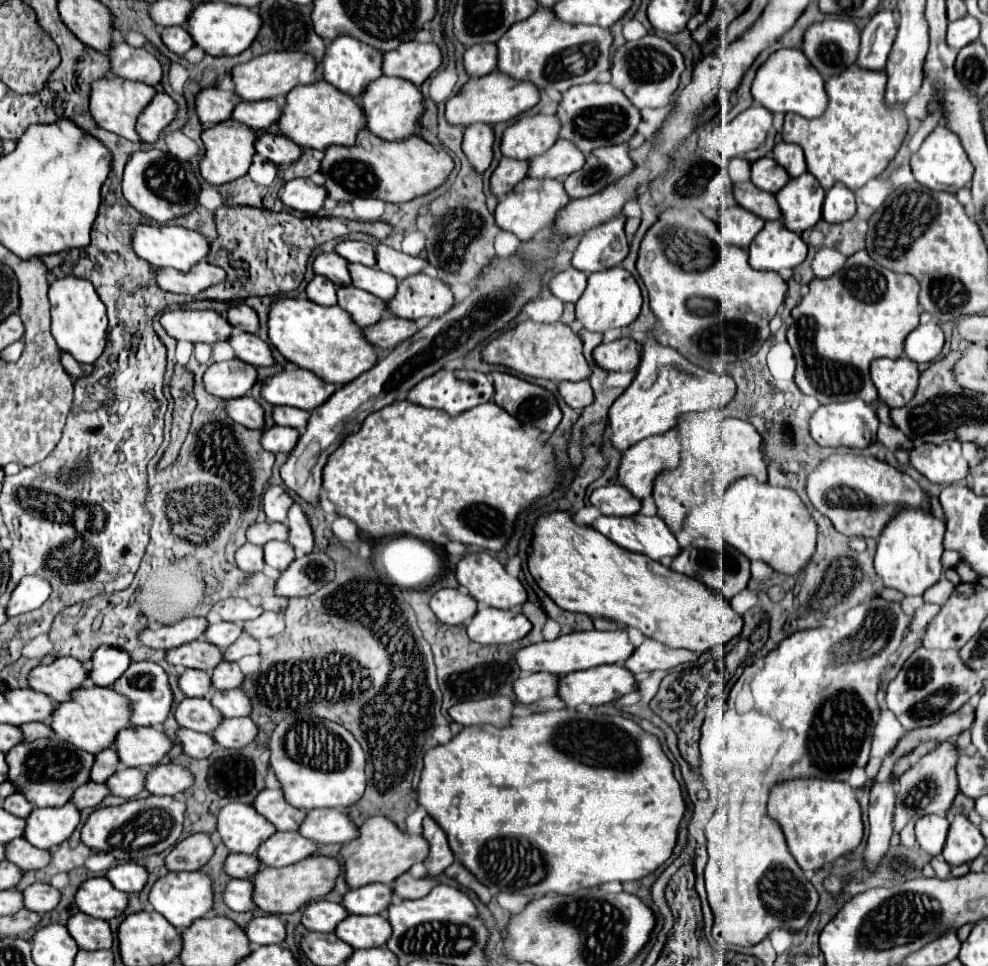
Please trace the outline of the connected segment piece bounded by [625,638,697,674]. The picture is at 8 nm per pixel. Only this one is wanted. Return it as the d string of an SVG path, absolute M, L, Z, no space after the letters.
M645 638L645 642L633 650L633 654L625 660L625 668L633 674L637 672L653 672L653 670L671 670L677 664L697 660L695 652L683 648L669 648L663 642L653 638Z

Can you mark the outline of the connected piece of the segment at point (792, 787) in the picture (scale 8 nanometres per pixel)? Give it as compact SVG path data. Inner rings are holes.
M793 778L771 788L769 816L781 824L789 852L803 870L817 870L825 862L855 850L863 840L861 806L849 782L823 778Z

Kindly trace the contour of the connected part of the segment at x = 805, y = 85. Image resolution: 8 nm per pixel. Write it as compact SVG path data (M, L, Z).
M783 48L773 52L757 70L755 80L751 84L753 100L759 102L769 112L795 112L805 118L815 118L825 112L827 106L827 94L823 88L823 78L817 74L815 66L809 66L809 60L801 50L795 48Z

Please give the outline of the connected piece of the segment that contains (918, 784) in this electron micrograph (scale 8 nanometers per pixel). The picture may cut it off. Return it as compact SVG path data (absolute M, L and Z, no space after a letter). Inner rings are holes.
M945 742L937 750L919 758L919 762L901 776L897 804L895 804L895 812L893 812L893 830L895 832L901 832L911 822L911 818L923 818L927 814L945 816L945 812L953 806L953 800L959 792L957 774L955 774L957 756L959 756L959 752L955 750L955 744Z

